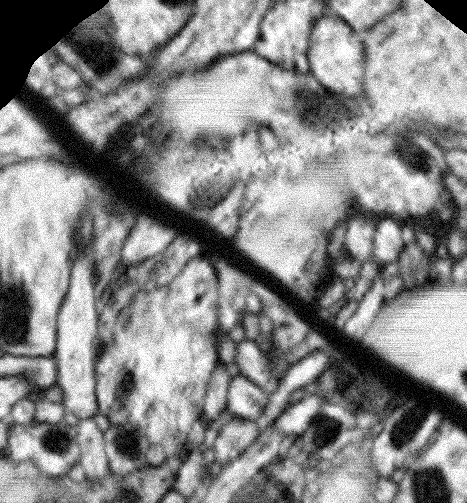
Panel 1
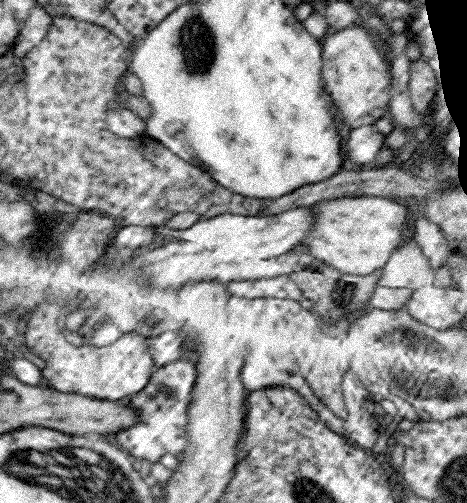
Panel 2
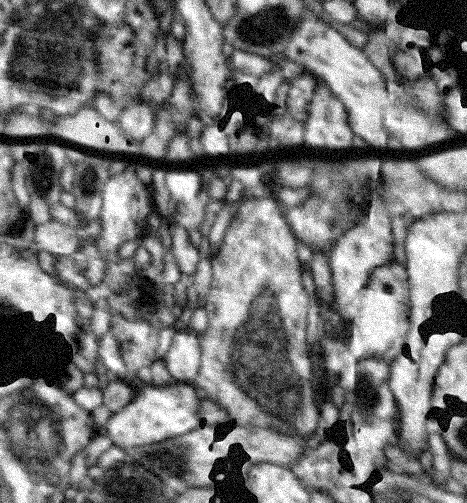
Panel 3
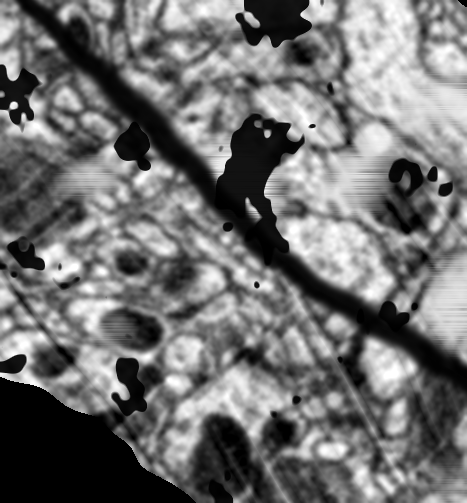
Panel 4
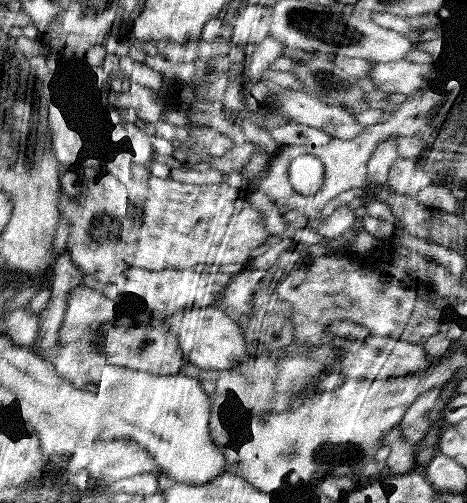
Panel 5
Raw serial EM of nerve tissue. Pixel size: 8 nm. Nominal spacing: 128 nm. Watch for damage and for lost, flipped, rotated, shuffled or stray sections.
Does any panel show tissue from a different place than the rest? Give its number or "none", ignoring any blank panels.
2

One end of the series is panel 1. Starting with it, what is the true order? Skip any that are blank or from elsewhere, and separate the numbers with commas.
1, 4, 5, 3

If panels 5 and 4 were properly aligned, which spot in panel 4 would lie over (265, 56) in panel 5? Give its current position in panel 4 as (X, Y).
(188, 314)

